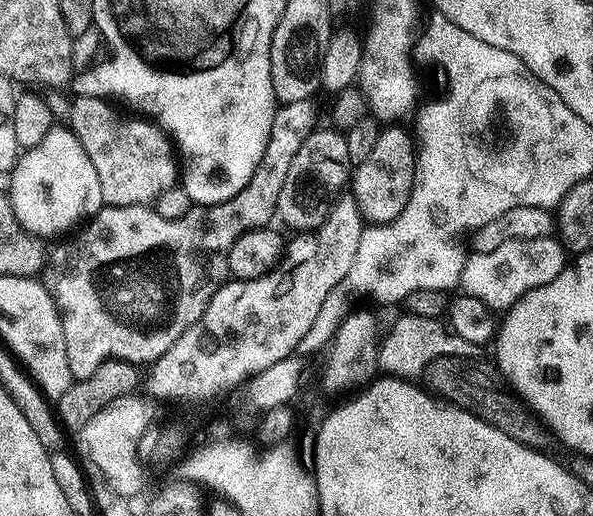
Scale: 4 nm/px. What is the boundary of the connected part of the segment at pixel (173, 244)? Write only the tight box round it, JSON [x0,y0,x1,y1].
[48,100,316,381]

